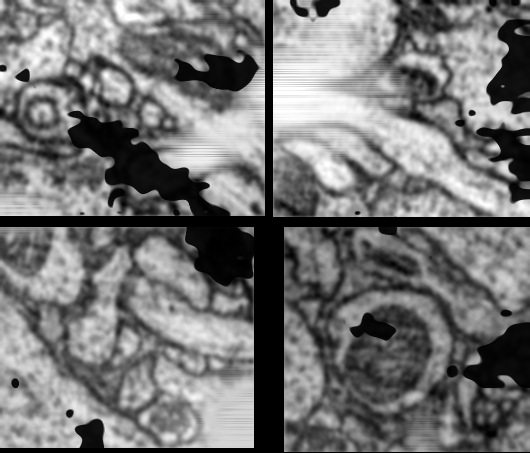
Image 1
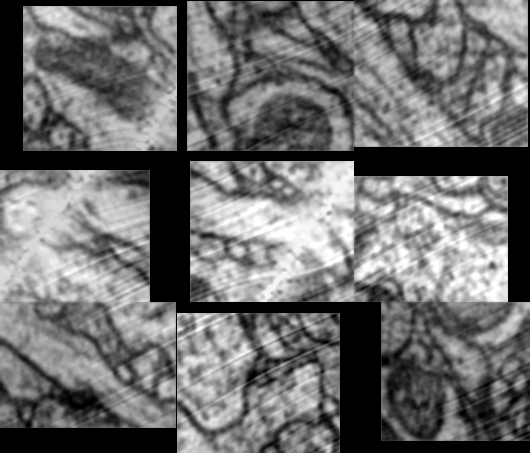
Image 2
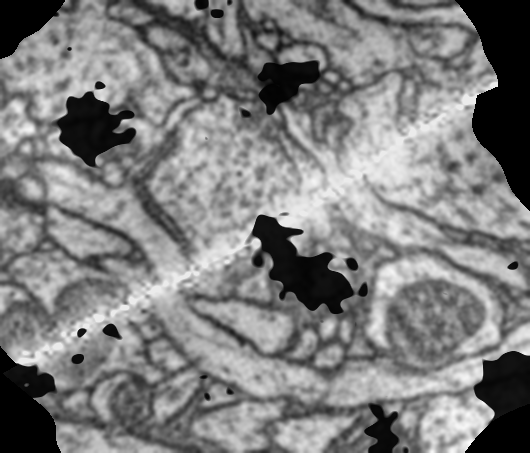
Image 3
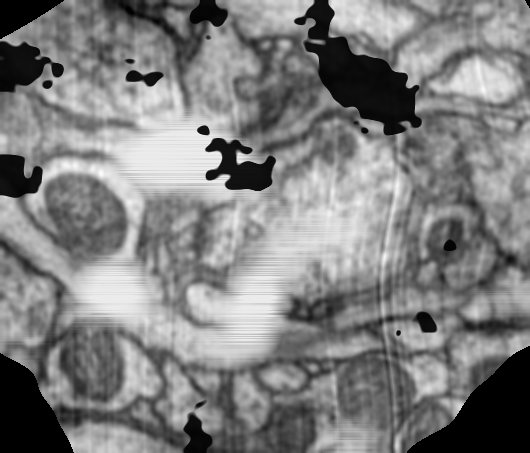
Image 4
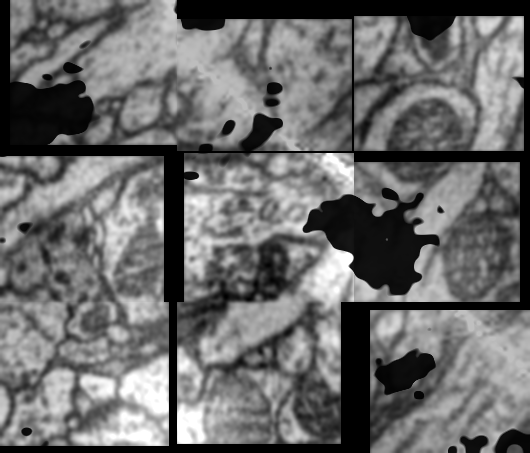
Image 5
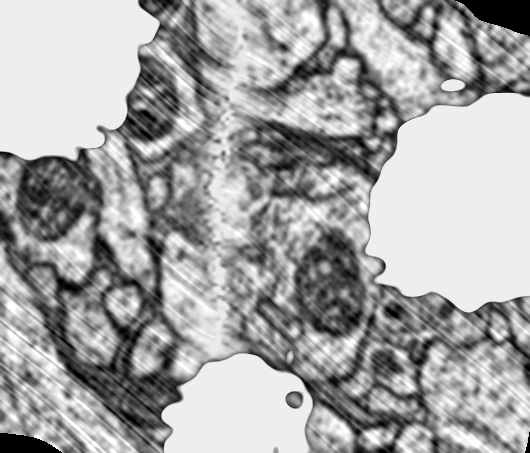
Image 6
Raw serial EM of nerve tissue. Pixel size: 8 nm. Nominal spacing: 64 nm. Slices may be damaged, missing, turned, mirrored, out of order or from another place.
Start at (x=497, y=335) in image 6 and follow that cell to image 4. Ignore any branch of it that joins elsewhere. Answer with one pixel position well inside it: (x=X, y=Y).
(x=496, y=122)

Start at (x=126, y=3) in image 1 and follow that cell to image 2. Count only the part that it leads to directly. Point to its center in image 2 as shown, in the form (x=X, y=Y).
(x=52, y=10)

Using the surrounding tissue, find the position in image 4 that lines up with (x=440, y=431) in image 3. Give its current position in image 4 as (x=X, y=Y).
(x=34, y=314)

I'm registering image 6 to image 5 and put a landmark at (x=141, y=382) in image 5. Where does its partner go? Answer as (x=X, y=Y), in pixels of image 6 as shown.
(x=333, y=428)

